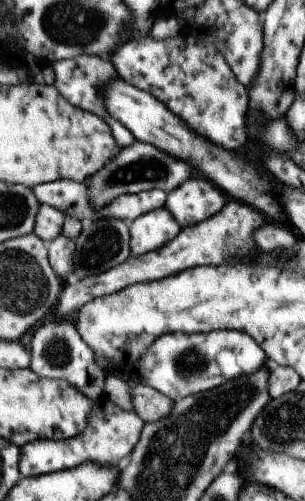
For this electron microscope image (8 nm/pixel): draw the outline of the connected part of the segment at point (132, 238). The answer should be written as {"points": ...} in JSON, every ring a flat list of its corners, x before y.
{"points":[[164,207,139,215,128,223,128,228,131,257,139,257,163,247,163,244,169,243,180,230,171,213]]}

